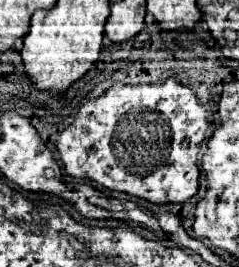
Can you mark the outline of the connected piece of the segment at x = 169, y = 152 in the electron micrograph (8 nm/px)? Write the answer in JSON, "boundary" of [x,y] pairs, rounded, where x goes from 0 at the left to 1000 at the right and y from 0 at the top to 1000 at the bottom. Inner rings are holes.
{"boundary":[[[736,288],[577,318],[477,311],[435,356],[335,401],[310,453],[243,498],[226,543],[276,648],[318,670],[385,670],[469,715],[510,715],[636,760],[770,760],[828,715],[828,573],[879,468],[862,401],[837,386],[803,326],[753,311]]]}

